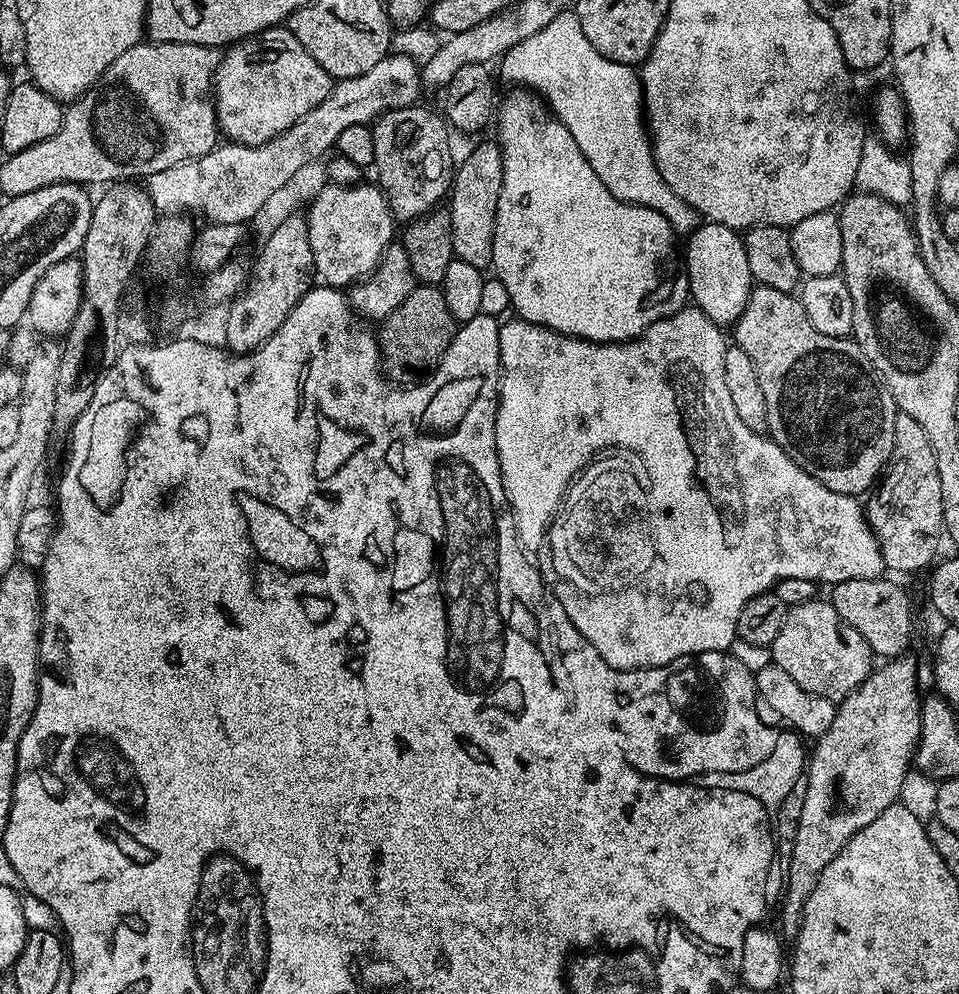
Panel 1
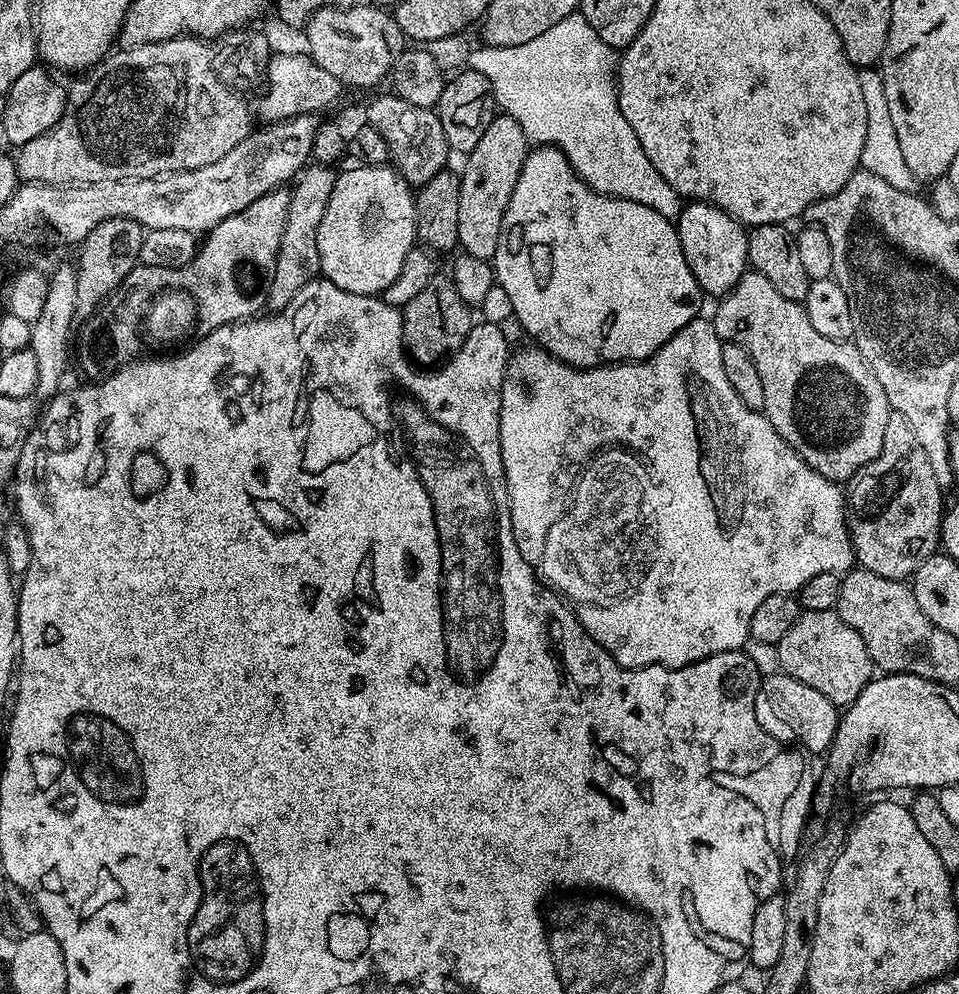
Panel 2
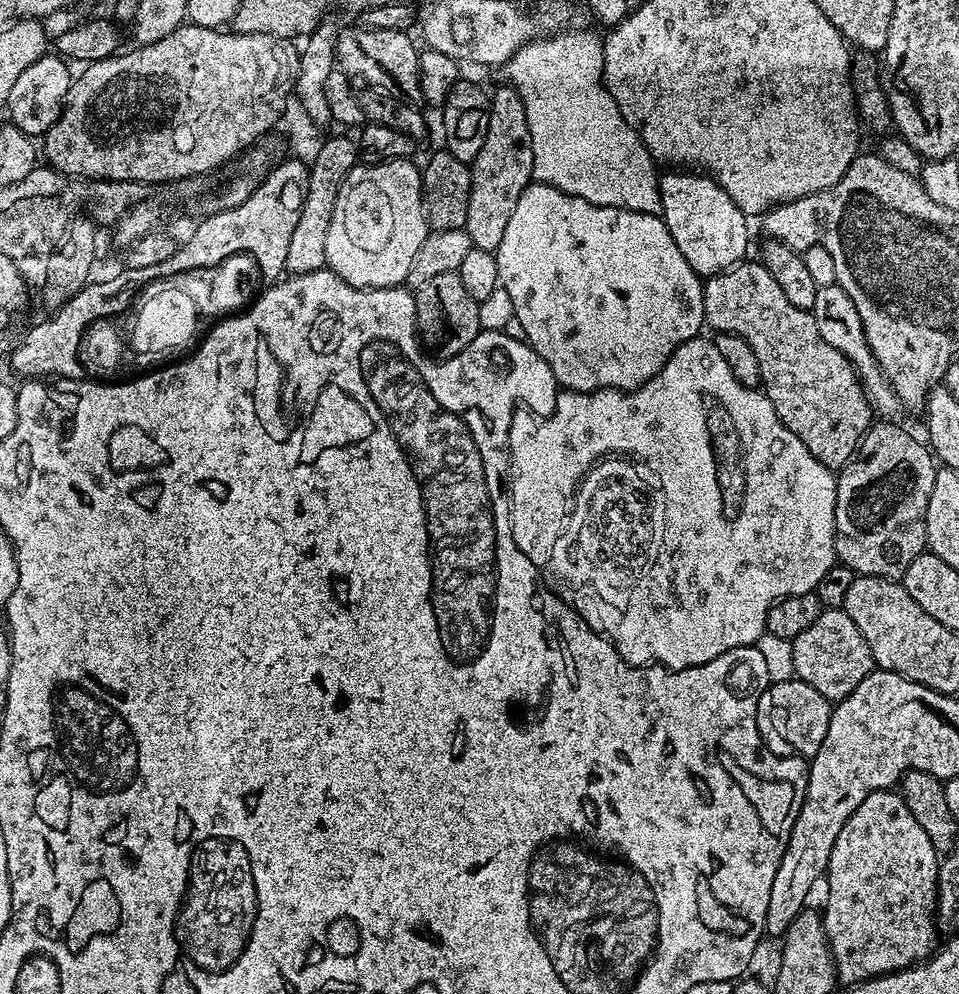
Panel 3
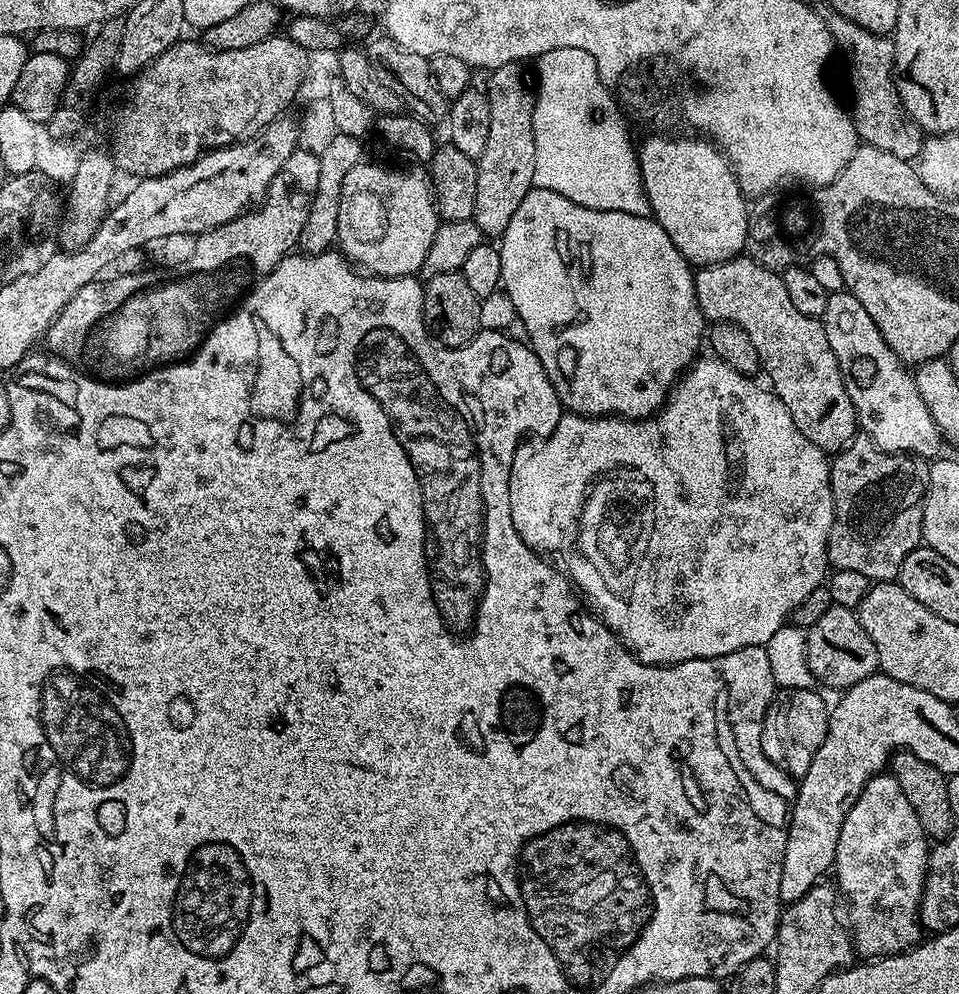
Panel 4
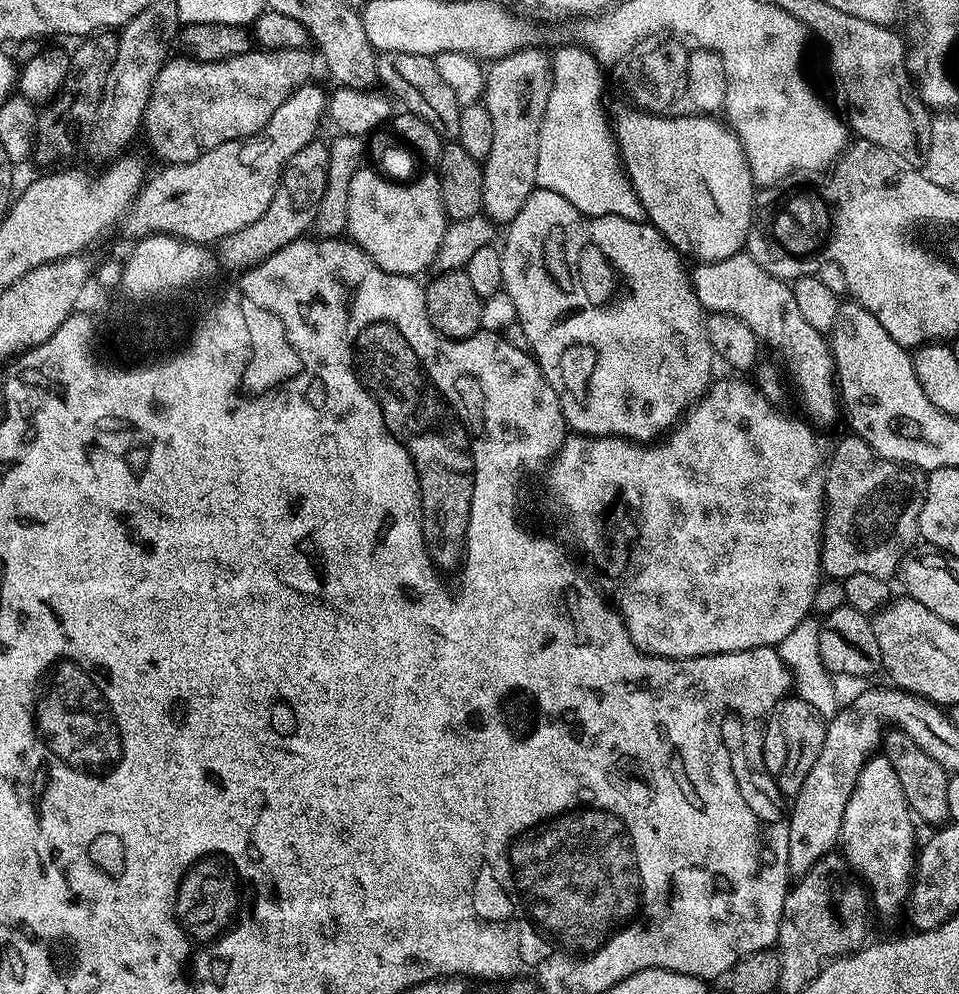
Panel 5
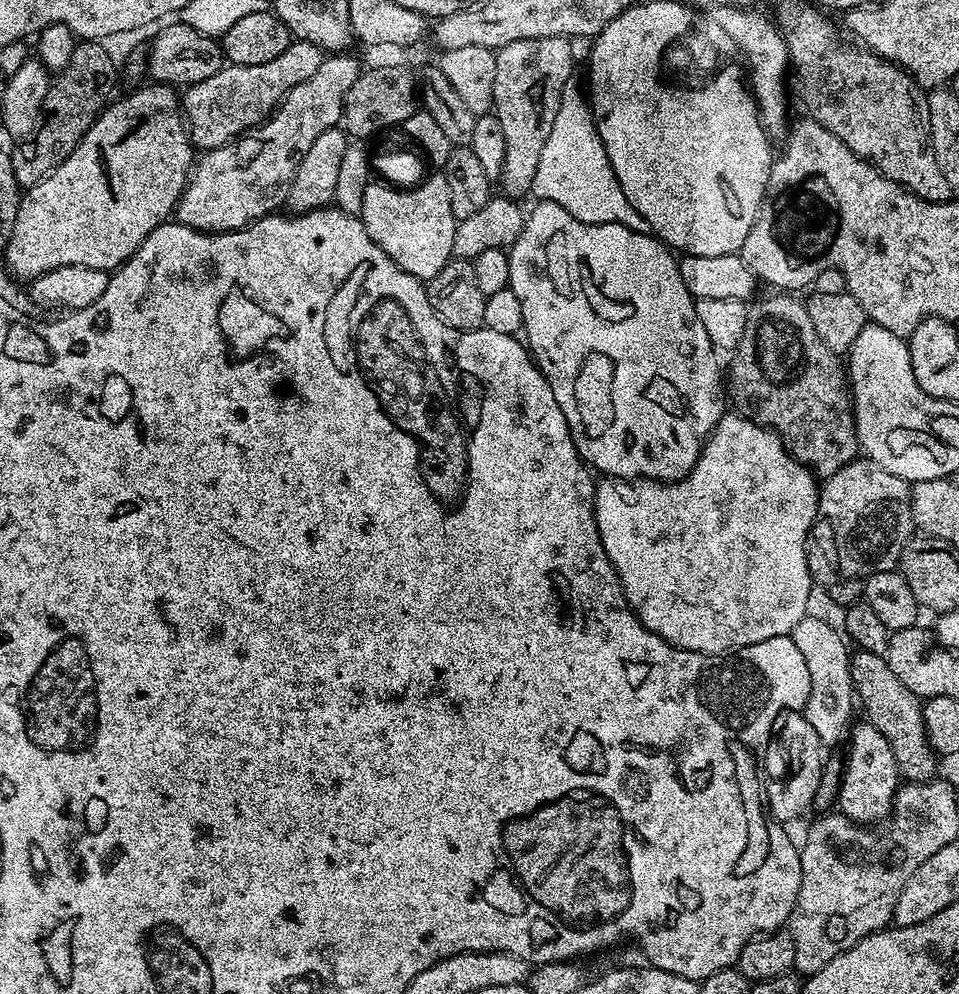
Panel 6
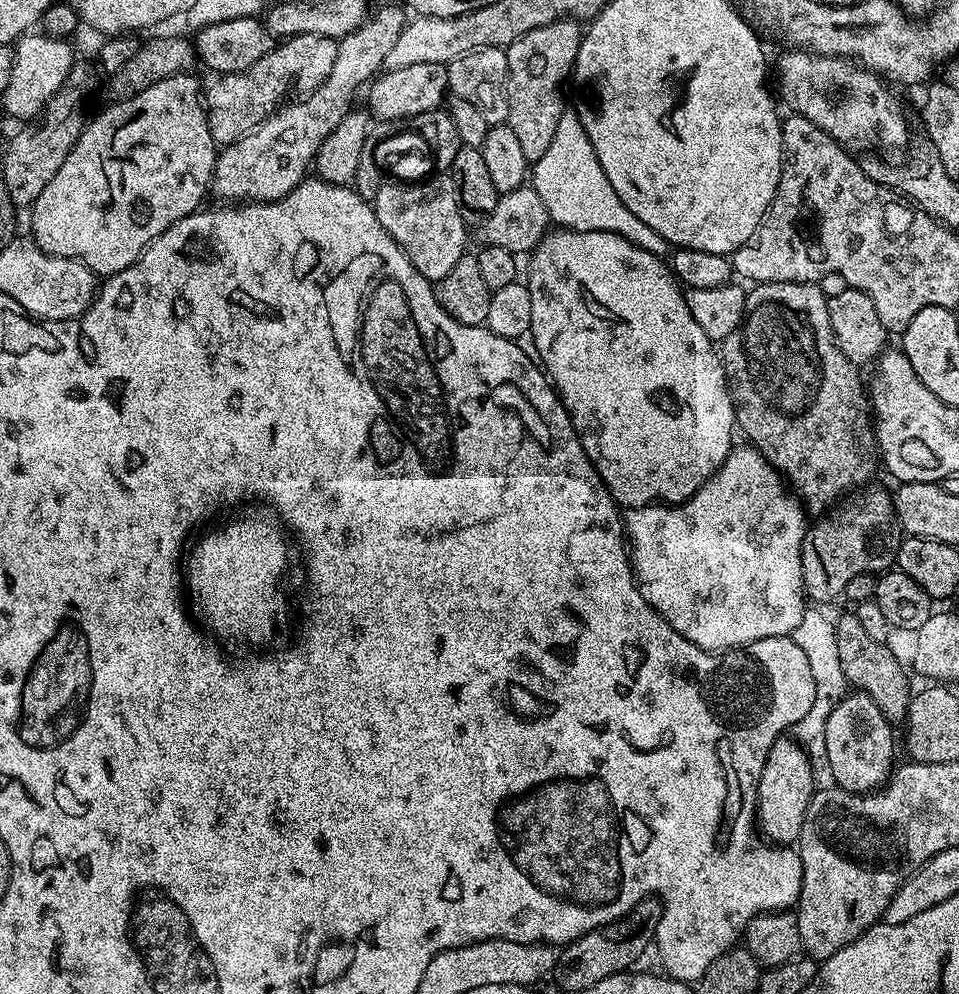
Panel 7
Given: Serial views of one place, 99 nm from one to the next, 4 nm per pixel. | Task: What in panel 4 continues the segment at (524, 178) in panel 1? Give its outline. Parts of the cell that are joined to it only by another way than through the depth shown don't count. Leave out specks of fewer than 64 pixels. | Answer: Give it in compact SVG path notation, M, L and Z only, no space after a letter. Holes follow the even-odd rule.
M532 187L522 198L522 206L514 210L510 226L506 226L504 235L499 237L498 247L502 258L502 291L514 302L514 310L519 327L524 327L527 343L532 353L542 362L546 374L556 391L556 397L569 413L578 416L622 416L626 420L643 420L656 415L664 406L672 385L680 379L682 373L697 359L702 348L702 337L706 332L704 312L698 306L696 297L696 278L693 265L670 242L670 234L652 216L635 216L621 212L603 212L590 210L554 194L554 190Z

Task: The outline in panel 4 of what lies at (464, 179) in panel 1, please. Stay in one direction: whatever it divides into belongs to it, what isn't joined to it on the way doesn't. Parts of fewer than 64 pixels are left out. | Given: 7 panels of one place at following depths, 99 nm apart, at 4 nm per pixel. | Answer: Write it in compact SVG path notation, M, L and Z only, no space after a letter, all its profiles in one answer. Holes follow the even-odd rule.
M507 64L495 69L488 80L486 95L490 102L490 134L486 134L486 150L476 160L478 194L474 194L472 219L488 238L504 235L514 210L522 206L522 198L534 187L534 102L533 89L528 88L520 73L520 64Z

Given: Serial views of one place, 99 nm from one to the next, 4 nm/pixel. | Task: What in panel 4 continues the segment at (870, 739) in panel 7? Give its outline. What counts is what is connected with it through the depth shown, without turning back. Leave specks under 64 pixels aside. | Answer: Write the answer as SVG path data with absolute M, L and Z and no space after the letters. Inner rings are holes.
M891 774L874 777L862 790L858 802L850 806L846 822L842 822L842 834L838 834L834 865L839 895L848 899L846 924L850 929L852 946L857 957L897 956L921 943L920 899L924 893L924 879L928 876L929 855L929 837L925 836L922 822L918 822L918 814L914 814L906 794L902 794L902 786L898 786Z

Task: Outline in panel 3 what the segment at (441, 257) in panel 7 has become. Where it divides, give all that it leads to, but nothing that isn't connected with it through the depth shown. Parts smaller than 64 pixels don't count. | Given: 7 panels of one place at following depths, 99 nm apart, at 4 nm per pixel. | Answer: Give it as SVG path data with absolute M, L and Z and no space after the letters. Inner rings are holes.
M411 159L384 160L380 164L360 162L346 174L326 233L326 267L342 282L355 288L394 288L407 281L410 266L430 231L424 213L422 172L412 163Z

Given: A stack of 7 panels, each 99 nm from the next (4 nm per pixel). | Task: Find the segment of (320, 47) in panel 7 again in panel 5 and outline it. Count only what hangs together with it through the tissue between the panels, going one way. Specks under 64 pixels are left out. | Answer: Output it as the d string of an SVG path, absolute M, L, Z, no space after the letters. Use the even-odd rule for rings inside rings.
M308 48L273 52L249 50L222 62L198 62L191 58L169 59L153 83L152 96L143 118L157 154L168 164L185 164L214 150L214 146L222 146L222 142L257 136L270 122L270 118L274 118L274 110L278 110L278 106L282 106L282 102L290 98L292 91L313 79L310 53Z

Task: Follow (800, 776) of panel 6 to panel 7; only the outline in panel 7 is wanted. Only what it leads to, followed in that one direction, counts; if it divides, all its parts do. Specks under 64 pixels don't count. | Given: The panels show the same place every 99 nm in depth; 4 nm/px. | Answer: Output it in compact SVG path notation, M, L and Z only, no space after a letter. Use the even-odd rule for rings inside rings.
M792 738L775 740L770 746L770 754L762 766L760 781L756 787L756 818L761 833L769 836L776 846L792 846L800 839L802 822L812 801L812 765L802 744Z

